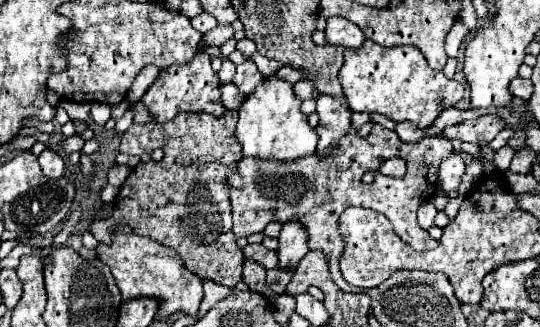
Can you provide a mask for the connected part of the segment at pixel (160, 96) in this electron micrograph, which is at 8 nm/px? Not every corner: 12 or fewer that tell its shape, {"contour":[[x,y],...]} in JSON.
{"contour":[[210,55],[162,71],[142,103],[156,123],[182,111],[222,117]]}

